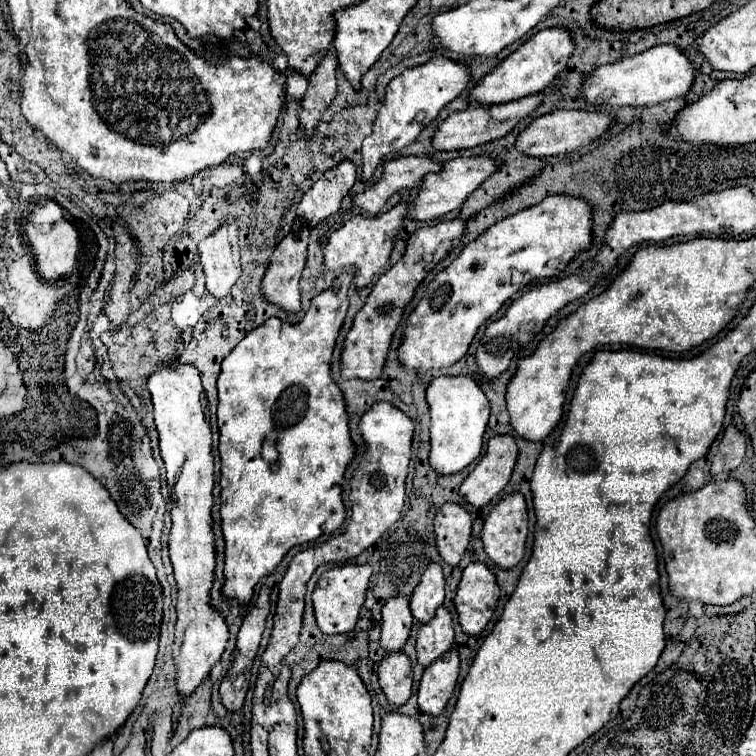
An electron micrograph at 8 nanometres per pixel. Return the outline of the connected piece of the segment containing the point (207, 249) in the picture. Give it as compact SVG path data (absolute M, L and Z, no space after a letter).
M229 219L199 243L199 261L207 275L207 291L217 299L227 295L241 275L237 219Z

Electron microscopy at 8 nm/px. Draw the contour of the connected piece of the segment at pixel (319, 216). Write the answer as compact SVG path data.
M343 159L337 167L329 169L329 171L325 173L325 177L321 177L319 181L315 181L315 183L311 185L311 189L303 195L303 199L301 199L301 203L299 203L299 217L305 219L307 225L313 227L313 225L317 225L319 221L323 221L325 217L337 213L343 197L349 193L349 189L353 187L353 183L355 183L355 165L353 165L349 159Z

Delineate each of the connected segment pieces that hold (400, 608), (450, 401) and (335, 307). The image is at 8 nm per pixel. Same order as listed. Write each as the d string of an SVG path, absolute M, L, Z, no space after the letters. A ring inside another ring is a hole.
M399 595L389 599L383 605L383 623L381 623L381 647L385 653L397 653L407 643L411 633L413 617L409 611L409 599Z
M435 377L427 385L427 403L431 415L429 465L439 475L453 475L475 461L483 447L483 433L489 421L489 401L471 377Z
M341 273L333 285L319 293L317 297L311 299L311 307L309 311L305 313L305 317L295 323L295 325L289 325L289 323L283 323L281 319L277 317L271 317L267 323L259 325L255 331L249 331L245 335L245 339L223 359L221 363L221 375L217 379L217 389L219 389L219 409L217 409L217 421L219 421L219 455L221 455L221 507L219 507L219 513L221 513L221 531L223 531L223 539L225 539L225 567L223 567L223 575L225 575L225 581L223 581L223 587L221 587L221 593L227 597L227 599L237 599L241 605L245 605L251 597L253 597L253 587L267 575L273 573L273 569L281 563L281 559L285 557L285 553L295 547L295 545L305 545L305 543L311 543L315 541L319 535L323 533L331 534L338 529L345 520L345 507L341 505L341 479L343 479L343 473L345 473L345 467L347 463L353 459L353 453L355 453L355 447L353 447L353 441L351 441L351 435L349 435L349 427L347 427L347 413L345 413L345 401L343 401L343 395L339 391L339 387L335 385L335 381L331 379L329 375L329 363L331 363L331 353L333 353L333 345L335 345L335 339L339 335L339 329L343 325L343 319L345 319L345 313L347 313L347 307L349 307L349 301L347 301L347 289L351 285L351 273ZM275 431L277 433L277 451L279 451L279 459L277 461L265 461L261 457L261 447L263 447L263 441L265 437Z

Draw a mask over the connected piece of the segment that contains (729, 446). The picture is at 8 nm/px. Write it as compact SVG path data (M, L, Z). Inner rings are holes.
M731 423L725 429L723 439L719 443L719 449L717 449L715 457L713 457L711 473L717 475L717 473L733 471L745 457L745 445L747 445L745 435L735 427L735 423Z

